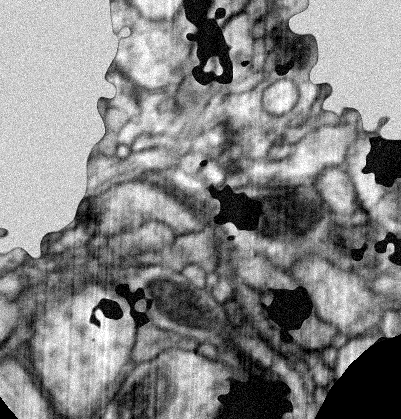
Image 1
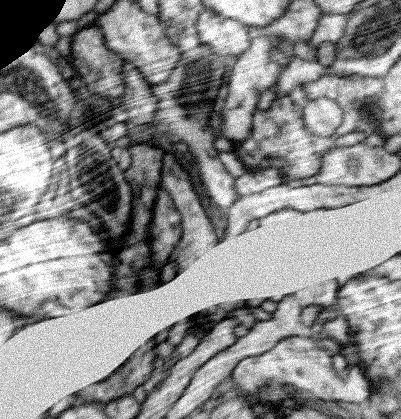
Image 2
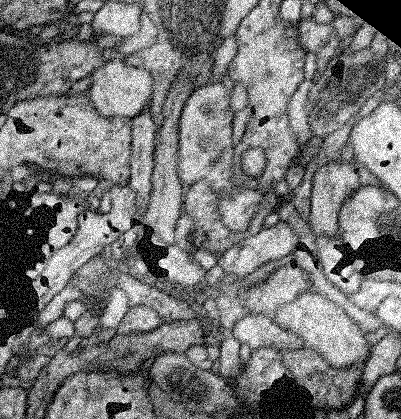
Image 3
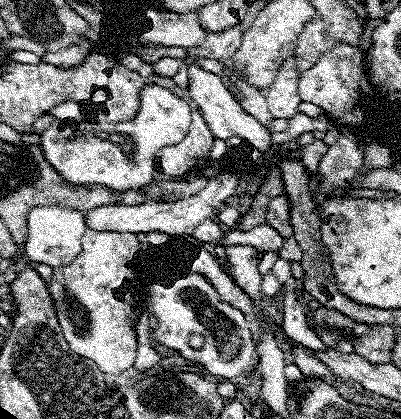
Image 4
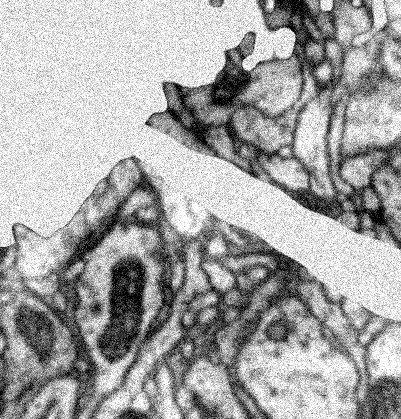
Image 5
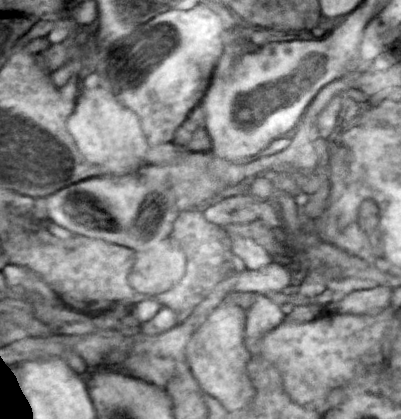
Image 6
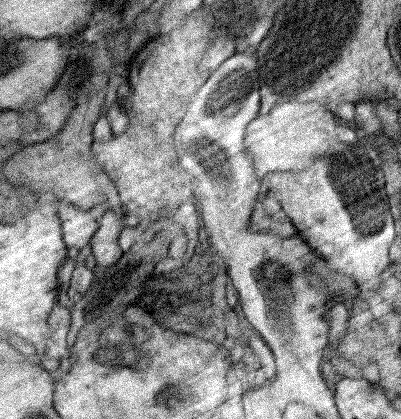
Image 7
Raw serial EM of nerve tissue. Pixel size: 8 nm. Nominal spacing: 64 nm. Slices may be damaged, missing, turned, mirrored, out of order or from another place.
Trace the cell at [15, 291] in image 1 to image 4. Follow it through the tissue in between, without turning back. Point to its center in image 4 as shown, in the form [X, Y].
[377, 347]

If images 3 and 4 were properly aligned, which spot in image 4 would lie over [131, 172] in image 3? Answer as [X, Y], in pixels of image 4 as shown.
[133, 228]

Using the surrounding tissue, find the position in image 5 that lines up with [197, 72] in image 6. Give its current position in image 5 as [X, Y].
[80, 235]

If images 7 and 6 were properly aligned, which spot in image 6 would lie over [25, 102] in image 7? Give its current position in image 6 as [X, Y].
[159, 401]

